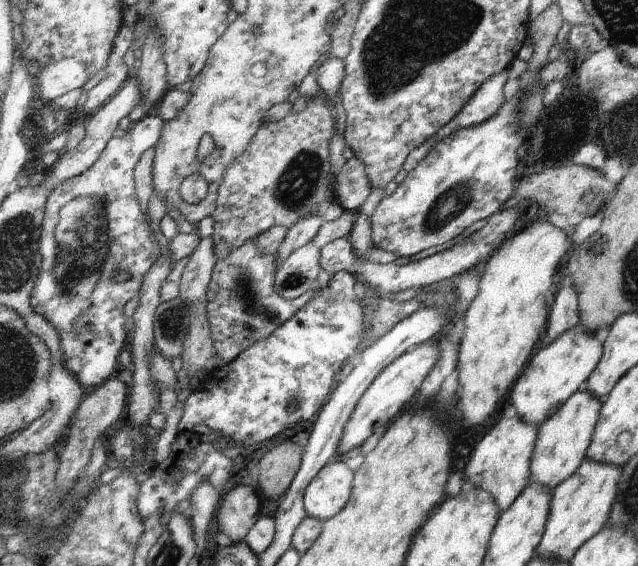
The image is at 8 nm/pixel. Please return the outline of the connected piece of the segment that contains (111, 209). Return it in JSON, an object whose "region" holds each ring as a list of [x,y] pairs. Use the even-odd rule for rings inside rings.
{"region":[[[147,116],[132,124],[120,137],[113,137],[99,160],[81,176],[62,182],[52,193],[46,204],[46,218],[42,224],[40,248],[43,264],[38,282],[31,293],[30,303],[35,312],[46,318],[57,329],[64,354],[64,365],[85,387],[101,387],[115,377],[120,369],[119,354],[128,347],[130,333],[127,329],[125,306],[133,300],[144,279],[161,256],[159,244],[150,238],[151,226],[148,215],[141,208],[134,179],[134,170],[141,155],[159,142],[166,120],[158,116]],[[116,271],[129,272],[131,280],[116,281]],[[84,317],[84,331],[78,331],[78,319]]]}

